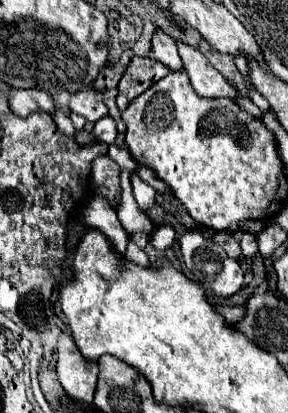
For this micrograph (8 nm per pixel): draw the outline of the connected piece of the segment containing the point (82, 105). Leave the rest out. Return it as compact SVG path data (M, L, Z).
M93 88L75 92L69 100L69 110L83 116L89 122L97 122L99 118L103 118L107 114L103 94L99 90L93 90Z

